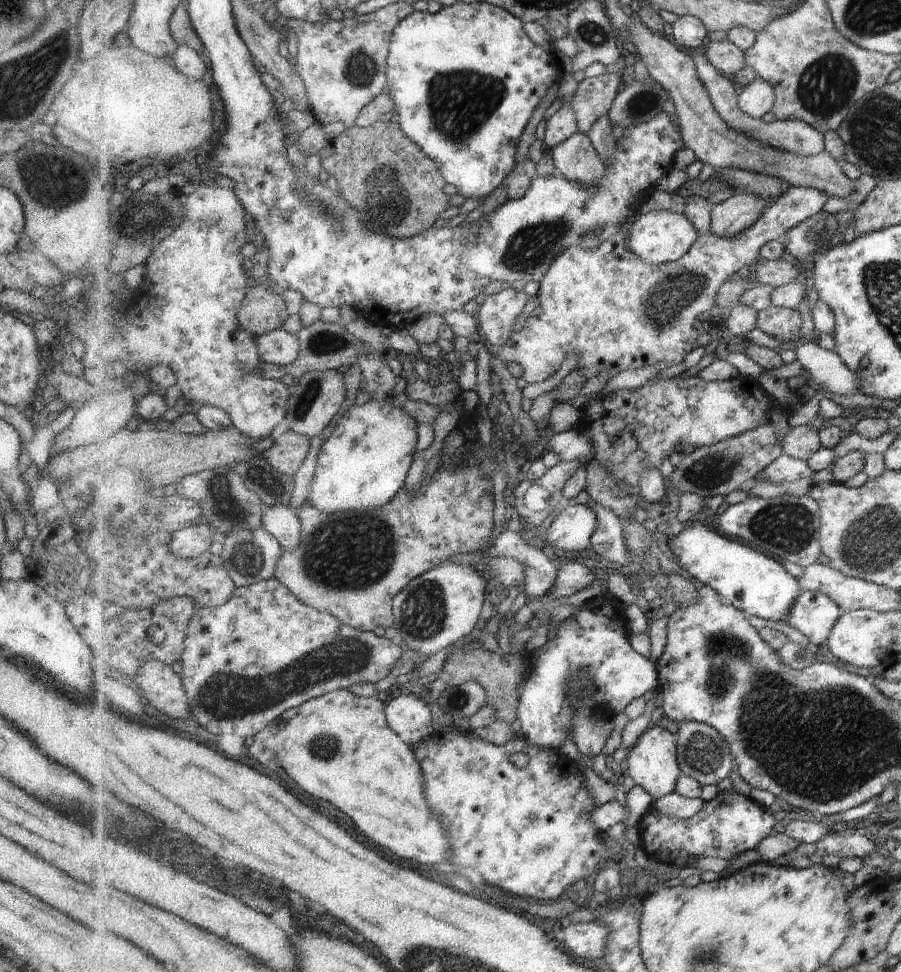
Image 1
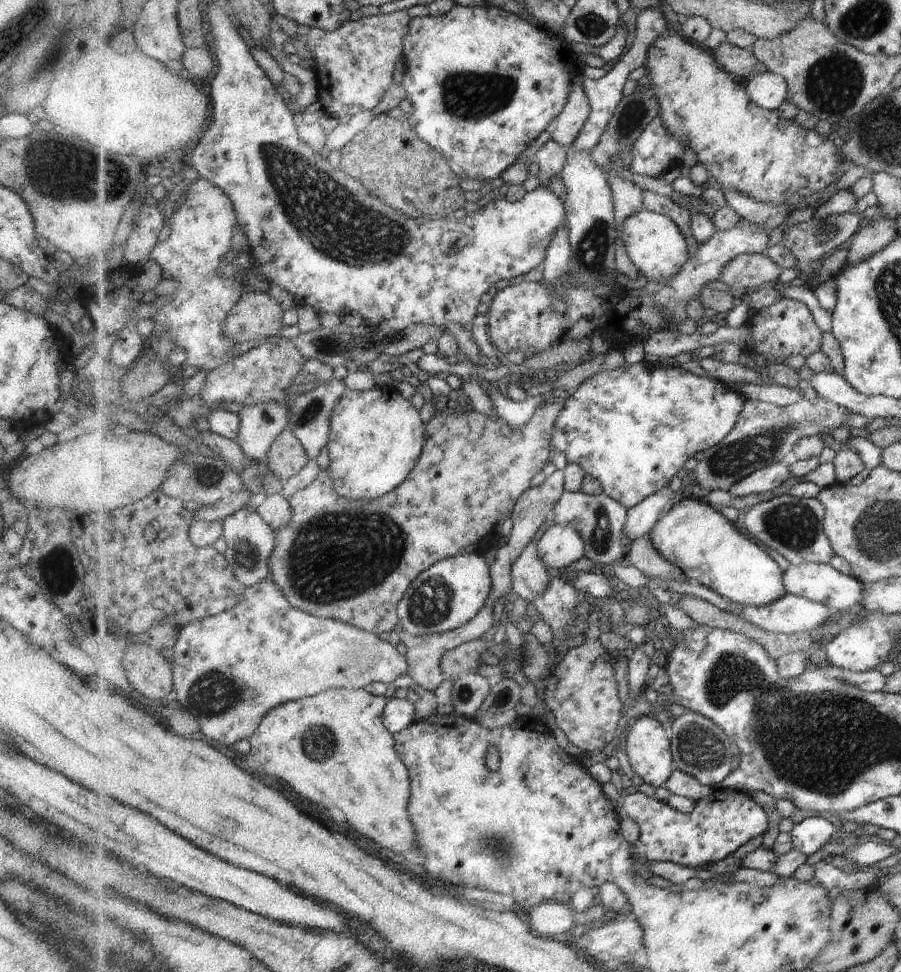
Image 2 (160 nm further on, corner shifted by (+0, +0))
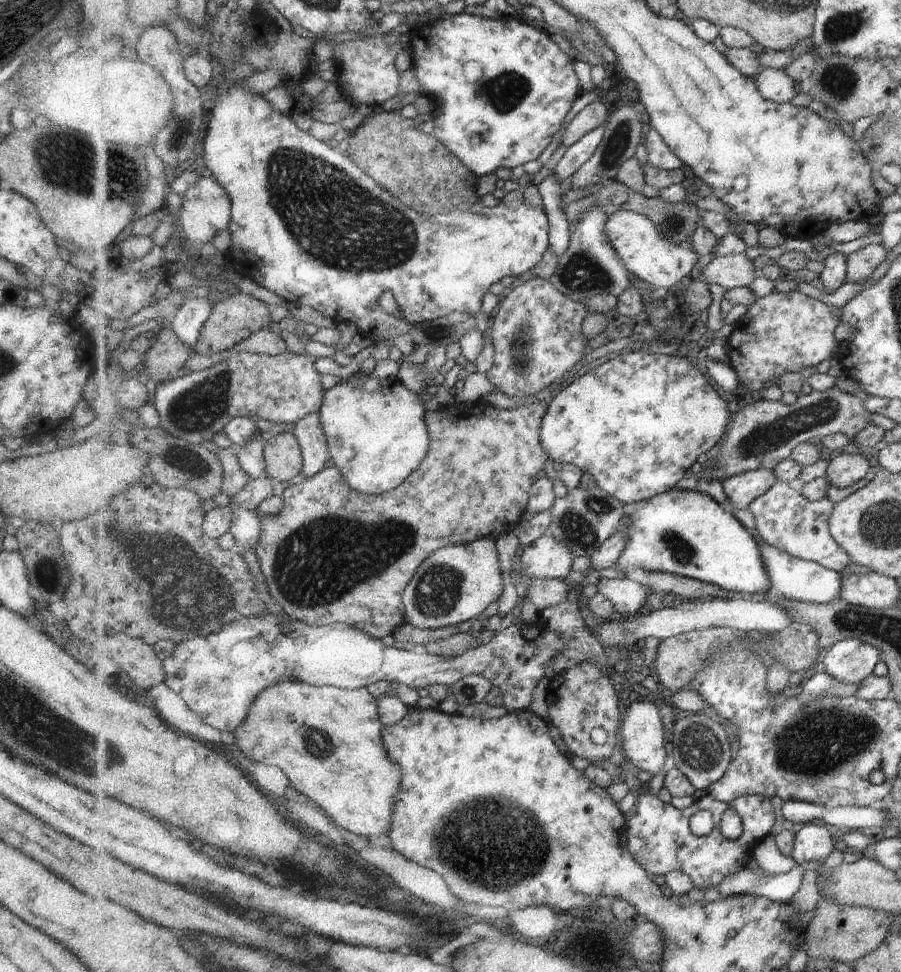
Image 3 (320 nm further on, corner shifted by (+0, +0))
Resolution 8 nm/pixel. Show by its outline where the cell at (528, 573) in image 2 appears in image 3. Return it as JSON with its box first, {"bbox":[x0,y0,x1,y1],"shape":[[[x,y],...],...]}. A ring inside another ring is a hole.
{"bbox":[525,579,570,612],"shape":[[[531,579],[530,581],[525,599],[530,600],[539,612],[567,601],[567,592],[570,588],[567,588],[563,579]]]}

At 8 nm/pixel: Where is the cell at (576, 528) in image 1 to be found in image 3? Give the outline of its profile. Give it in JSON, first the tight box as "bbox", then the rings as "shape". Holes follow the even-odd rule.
{"bbox":[521,534,574,579],"shape":[[[544,534],[523,548],[521,574],[531,579],[565,579],[571,574],[574,553],[565,543]]]}

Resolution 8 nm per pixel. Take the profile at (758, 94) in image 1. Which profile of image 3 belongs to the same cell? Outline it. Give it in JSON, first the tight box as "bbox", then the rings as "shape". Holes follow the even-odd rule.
{"bbox":[753,68,799,104],"shape":[[[764,68],[753,80],[762,95],[777,104],[791,103],[799,94],[795,79],[785,69]]]}

